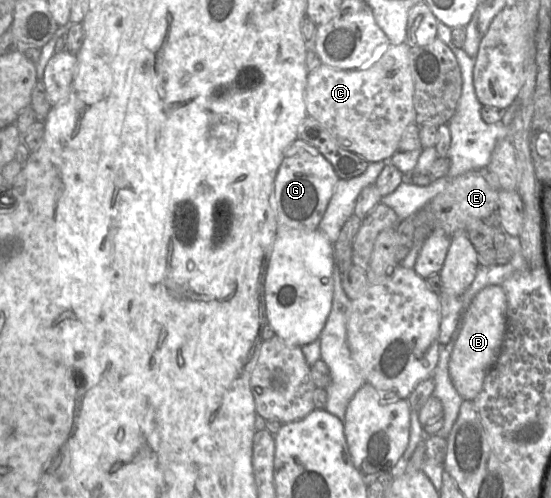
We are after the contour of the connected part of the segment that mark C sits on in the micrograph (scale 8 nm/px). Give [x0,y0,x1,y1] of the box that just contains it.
[304,42,416,162]

